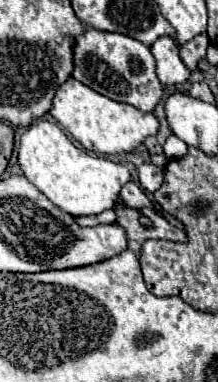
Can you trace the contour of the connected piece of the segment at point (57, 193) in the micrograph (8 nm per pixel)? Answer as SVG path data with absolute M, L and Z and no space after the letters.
M37 120L33 122L19 140L19 166L23 174L63 212L71 216L85 214L101 214L103 210L113 208L117 202L119 190L129 182L129 170L111 162L103 156L91 156L73 146L73 142L63 134L63 130L49 122Z

